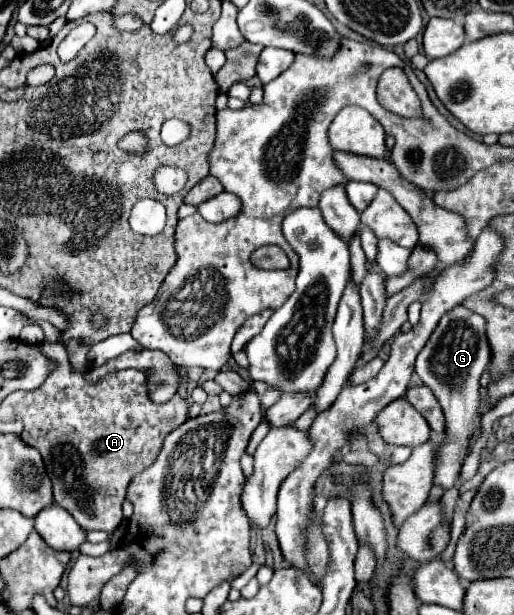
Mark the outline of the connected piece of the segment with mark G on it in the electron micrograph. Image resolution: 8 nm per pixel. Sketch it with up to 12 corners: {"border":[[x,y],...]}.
{"border":[[450,309],[416,359],[446,415],[434,483],[450,489],[480,429],[484,319]]}

